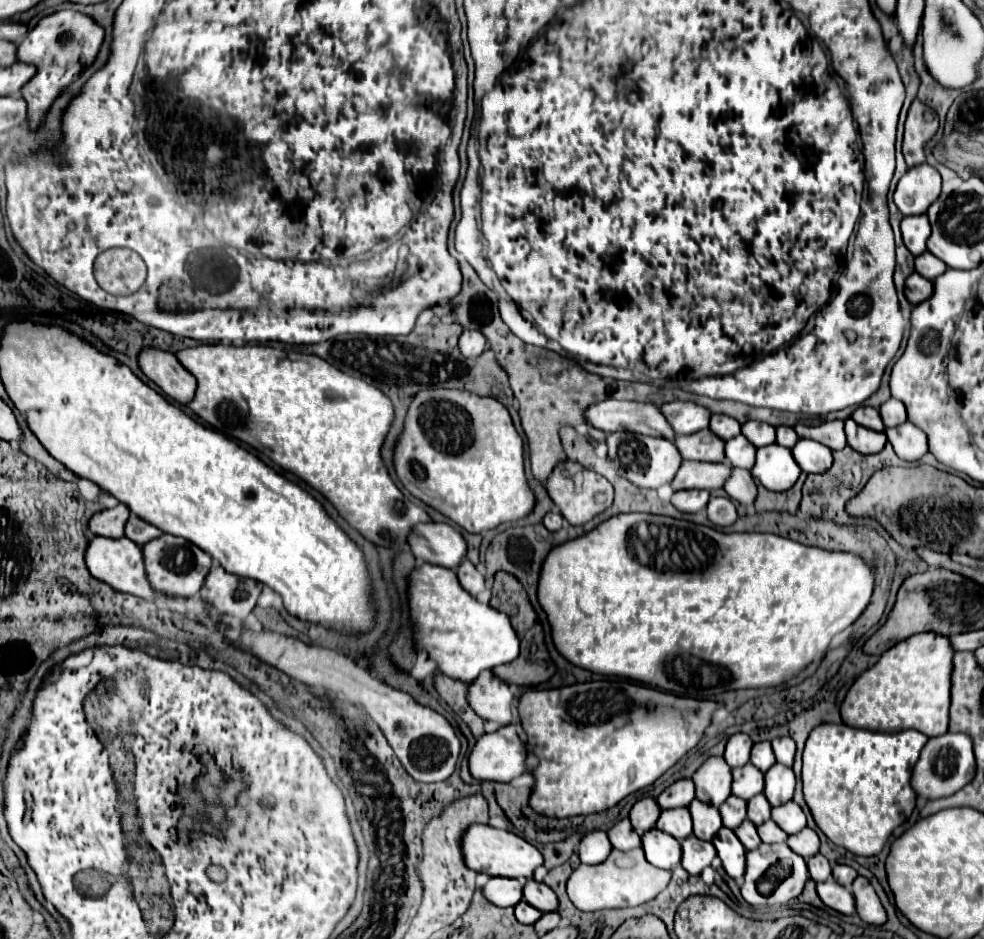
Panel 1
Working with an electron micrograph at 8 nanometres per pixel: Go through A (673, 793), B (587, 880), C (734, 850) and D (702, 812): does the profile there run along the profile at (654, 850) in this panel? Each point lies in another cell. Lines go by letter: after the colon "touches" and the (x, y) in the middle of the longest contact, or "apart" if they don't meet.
A: apart
B: touches (651, 863)
C: apart
D: apart

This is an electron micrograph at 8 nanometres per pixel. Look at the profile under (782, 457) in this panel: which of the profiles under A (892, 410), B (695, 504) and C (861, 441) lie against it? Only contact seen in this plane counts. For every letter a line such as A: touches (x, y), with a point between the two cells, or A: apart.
A: apart
B: apart
C: apart

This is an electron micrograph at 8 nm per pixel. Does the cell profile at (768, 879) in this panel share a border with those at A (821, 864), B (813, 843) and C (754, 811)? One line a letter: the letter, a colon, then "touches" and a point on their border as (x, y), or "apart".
A: touches (807, 869)
B: touches (793, 851)
C: apart

